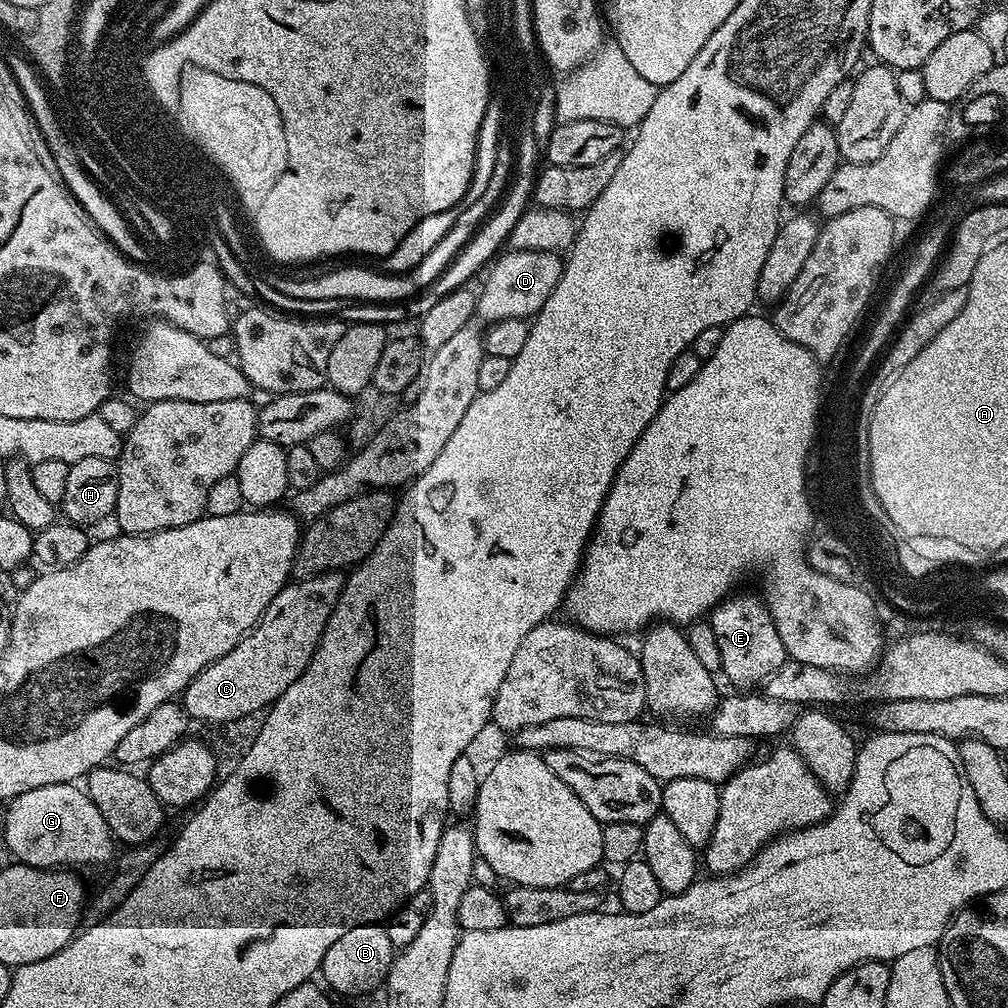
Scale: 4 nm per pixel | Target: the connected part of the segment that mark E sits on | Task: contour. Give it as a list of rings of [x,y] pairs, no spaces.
[[[737,591],[720,601],[719,605],[710,613],[710,623],[714,634],[718,638],[718,650],[722,653],[722,672],[728,675],[732,684],[737,684],[737,689],[752,690],[755,686],[763,685],[778,666],[782,666],[785,660],[789,659],[786,646],[782,646],[782,638],[778,638],[778,630],[774,618],[768,612],[768,606],[759,595],[751,596],[748,592]]]

